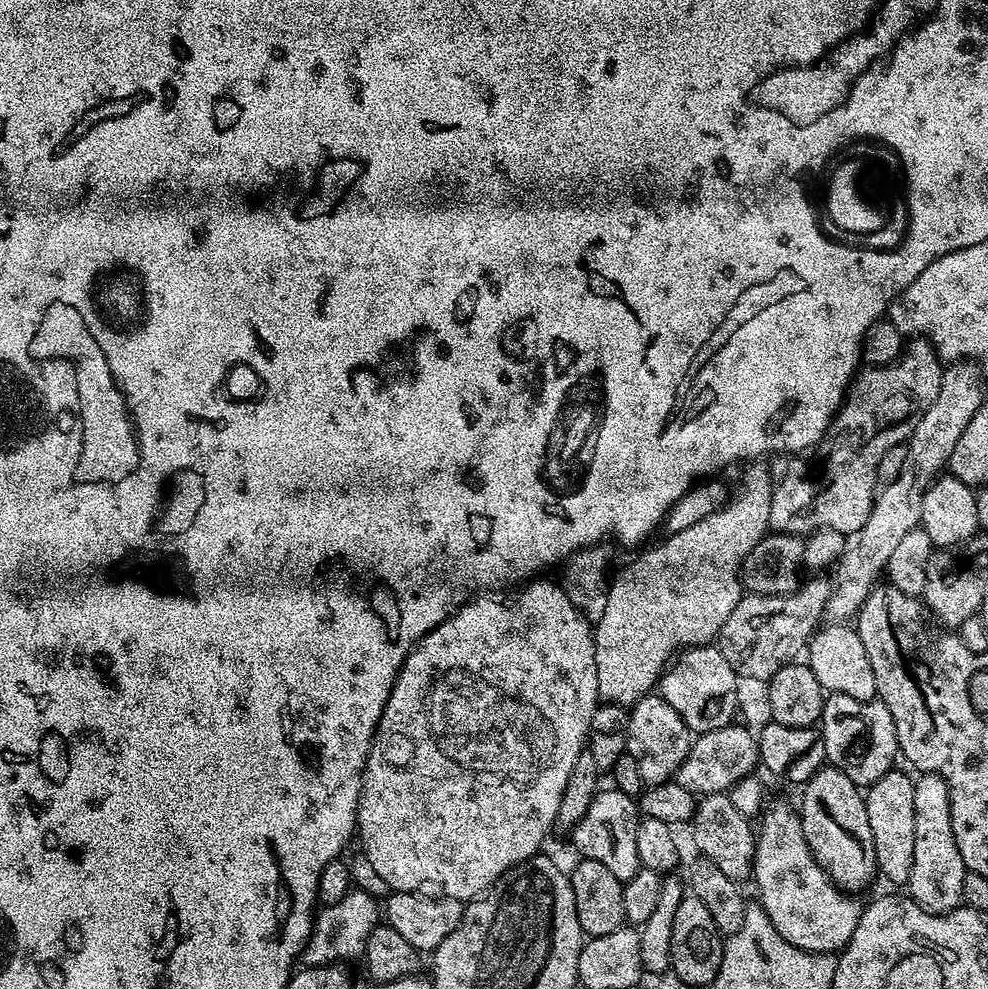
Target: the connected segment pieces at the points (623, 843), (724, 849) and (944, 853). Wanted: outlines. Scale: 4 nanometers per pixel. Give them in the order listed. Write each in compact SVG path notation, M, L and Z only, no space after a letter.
M601 790L597 792L594 802L590 802L586 814L582 814L580 821L571 829L572 844L581 852L579 855L583 859L602 862L614 878L621 882L629 880L642 867L638 858L638 826L641 819L633 797L615 790Z
M709 792L699 797L696 813L692 815L690 829L696 852L714 862L719 869L737 882L747 881L752 875L752 863L756 857L756 832L749 817L743 816L730 802L728 792Z
M935 774L921 775L914 786L914 866L910 866L910 878L906 885L907 895L911 896L916 904L921 904L927 912L953 912L961 907L964 899L962 878L965 871L962 854L958 854L958 842L954 842L948 781Z

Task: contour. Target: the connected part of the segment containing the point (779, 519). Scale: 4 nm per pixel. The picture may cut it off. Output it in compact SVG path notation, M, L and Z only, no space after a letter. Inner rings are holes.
M912 338L907 341L906 347L900 356L891 364L874 364L864 366L852 377L844 403L839 412L832 418L832 425L824 434L823 443L818 450L811 453L812 464L817 472L811 476L808 472L788 472L784 477L779 477L778 483L772 489L772 505L768 527L773 532L795 533L796 528L817 530L833 528L845 534L857 532L858 529L870 518L870 510L876 501L878 481L876 471L878 462L882 462L882 454L894 445L901 443L912 435L913 421L904 420L908 415L925 412L938 398L938 390L942 386L942 374L945 365L936 354L932 343L923 338ZM880 416L893 416L900 420L896 428L884 428L884 420Z

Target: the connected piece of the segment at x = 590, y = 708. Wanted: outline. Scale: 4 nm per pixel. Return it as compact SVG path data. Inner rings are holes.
M536 578L536 579L533 579L533 580L532 580L532 581L531 581L531 583L529 583L529 584L528 584L528 585L527 585L527 586L520 586L520 587L517 587L517 588L520 588L520 589L518 589L518 590L517 590L517 592L508 592L508 591L512 591L512 590L489 590L489 591L487 591L487 592L482 592L482 593L479 593L479 594L477 594L477 595L475 595L475 596L473 596L473 597L471 597L471 599L469 599L469 601L468 601L468 603L467 603L467 604L462 604L462 605L460 605L460 607L459 607L459 608L457 608L457 609L456 609L456 611L455 611L455 612L453 612L453 613L452 613L452 615L450 615L450 616L448 616L448 617L446 617L446 618L445 618L445 619L444 619L444 621L443 621L443 622L442 622L442 623L441 623L441 624L439 624L439 625L438 625L438 626L437 626L437 627L436 627L436 628L435 628L435 629L434 629L434 630L430 630L430 631L429 631L429 632L428 632L428 633L426 633L426 634L425 634L425 636L423 636L423 637L422 637L422 639L421 639L421 640L419 640L419 642L417 642L417 644L415 644L415 645L414 645L414 646L413 646L413 648L412 648L412 649L411 649L411 650L410 650L410 651L408 651L408 656L407 656L407 658L406 658L406 659L404 659L404 665L403 665L403 666L401 666L401 667L400 667L400 672L399 672L399 674L398 674L398 675L397 675L397 676L396 676L396 681L395 681L395 682L394 682L394 686L393 686L393 687L392 687L392 693L391 693L391 694L390 694L390 698L389 698L389 699L388 699L388 701L387 701L387 702L386 702L386 706L385 706L385 707L384 707L384 709L383 709L383 710L382 710L382 718L381 718L381 719L380 719L380 721L379 721L379 722L378 722L378 726L377 726L377 727L376 727L376 733L375 733L375 734L374 734L374 738L373 738L373 739L372 739L372 749L371 749L371 750L370 750L370 754L369 754L369 755L368 755L368 761L367 761L367 762L366 762L366 766L365 766L365 767L364 767L364 781L363 781L363 782L362 782L362 790L361 790L361 791L360 791L360 805L359 805L359 806L358 806L358 810L357 810L357 811L356 811L356 826L357 826L357 829L358 829L358 844L359 844L359 840L360 840L360 844L361 844L361 846L362 846L362 847L364 847L364 856L365 856L365 858L366 858L366 859L368 859L368 864L369 864L369 866L370 866L370 867L372 867L372 868L373 868L373 870L374 870L374 871L376 871L376 876L377 876L377 878L378 878L378 879L380 879L380 880L381 880L381 882L382 882L382 883L384 883L384 884L389 884L389 886L390 886L390 887L389 887L389 889L391 889L391 891L392 891L392 892L421 892L421 893L422 893L422 894L423 894L423 895L424 895L424 896L445 896L445 897L446 897L446 898L454 898L454 899L455 899L455 900L463 900L463 901L465 901L465 902L467 902L467 901L469 901L469 900L474 900L474 899L476 899L476 897L478 897L478 896L482 896L482 895L484 895L484 893L485 893L485 892L487 892L487 891L488 891L488 889L489 889L489 888L491 888L491 887L492 887L492 885L493 885L493 884L495 884L495 883L496 883L496 881L497 881L497 880L499 880L499 879L500 879L500 877L501 877L501 876L505 876L505 875L506 875L506 873L507 873L507 872L508 872L508 871L510 871L510 869L511 869L511 868L512 868L512 867L513 867L513 866L514 866L514 865L515 865L515 864L521 864L521 863L522 863L522 862L523 862L523 861L524 861L524 860L529 860L529 858L531 858L531 857L532 857L532 856L534 856L534 855L537 855L537 853L539 853L539 852L540 852L540 851L541 851L541 849L543 849L543 848L540 848L540 847L542 847L542 846L543 846L543 844L544 844L544 839L546 839L546 838L547 838L547 836L548 836L548 831L550 831L550 830L551 830L551 831L553 831L553 828L554 828L554 825L555 825L555 822L556 822L556 815L557 815L557 814L558 814L558 802L562 802L562 790L566 790L566 782L567 782L567 780L569 780L569 779L570 779L570 770L574 770L574 762L578 762L578 758L579 758L579 757L580 757L580 754L581 754L581 752L583 752L583 751L585 751L585 748L586 748L586 745L587 745L587 743L588 743L588 731L589 731L589 730L590 730L590 717L592 717L592 715L593 715L593 714L594 714L594 710L595 710L595 709L596 709L596 705L597 705L597 704L599 704L599 703L601 703L601 699L600 699L600 687L599 687L599 686L598 686L598 666L597 666L597 665L596 665L596 663L595 663L595 662L594 662L594 654L595 654L595 653L596 653L596 637L595 637L595 635L594 635L594 628L593 628L593 625L592 625L592 624L591 624L591 623L590 623L590 622L589 622L589 620L588 620L588 619L587 619L587 618L585 618L585 616L584 616L584 615L583 615L583 614L581 614L581 612L580 612L580 611L578 611L578 609L576 609L576 607L575 607L575 606L574 606L574 602L572 602L572 601L571 601L571 600L570 600L570 598L569 598L569 597L568 597L568 596L567 596L567 595L566 595L566 593L564 593L564 589L563 589L563 587L561 587L561 585L560 585L560 584L559 584L559 583L557 583L557 581L556 581L556 584L555 584L555 582L554 582L554 581L552 581L552 580L540 580L540 579L544 579L544 578Z

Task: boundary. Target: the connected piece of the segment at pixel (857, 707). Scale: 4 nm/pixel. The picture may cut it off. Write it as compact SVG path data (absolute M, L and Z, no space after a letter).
M831 693L824 702L819 730L821 738L824 739L824 755L827 763L831 767L842 770L842 774L846 774L846 778L850 778L850 782L854 782L857 788L867 790L874 782L878 782L878 778L882 778L886 773L893 771L895 764L892 763L895 762L896 756L898 760L900 743L896 737L894 718L879 698L859 700L858 698L850 698L850 694Z

